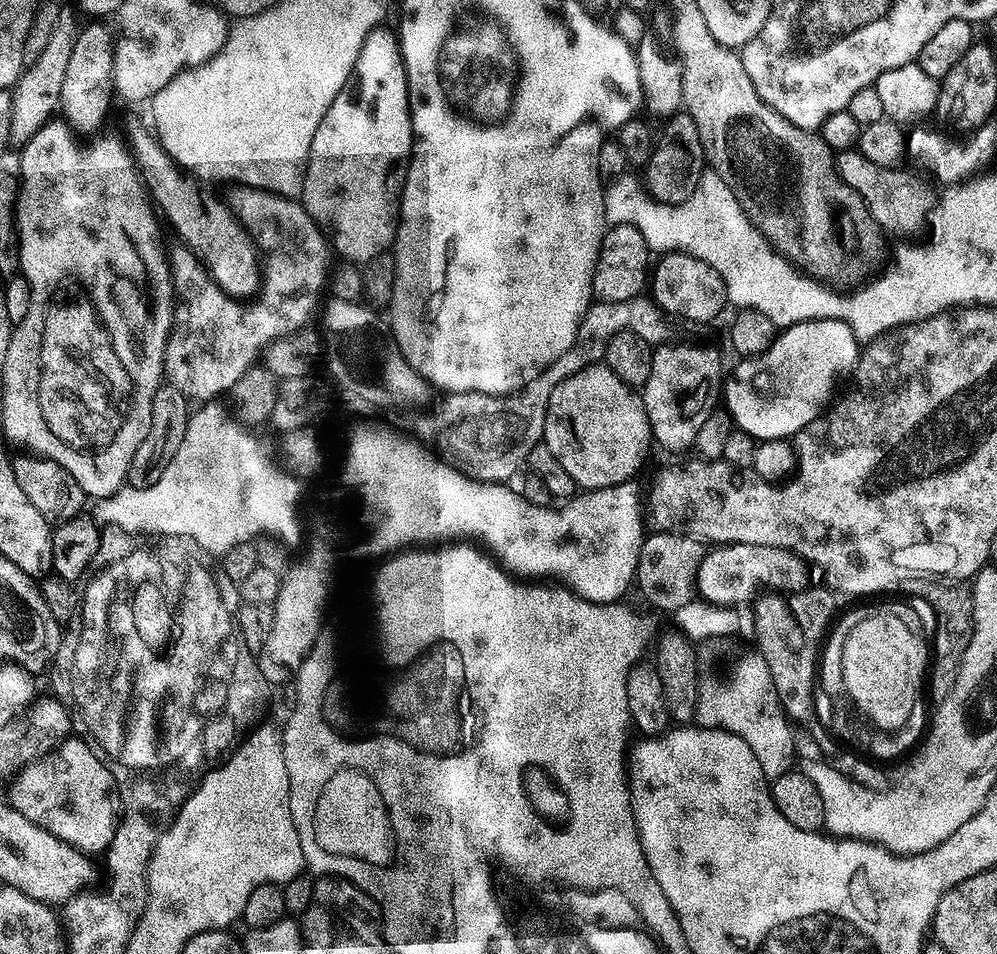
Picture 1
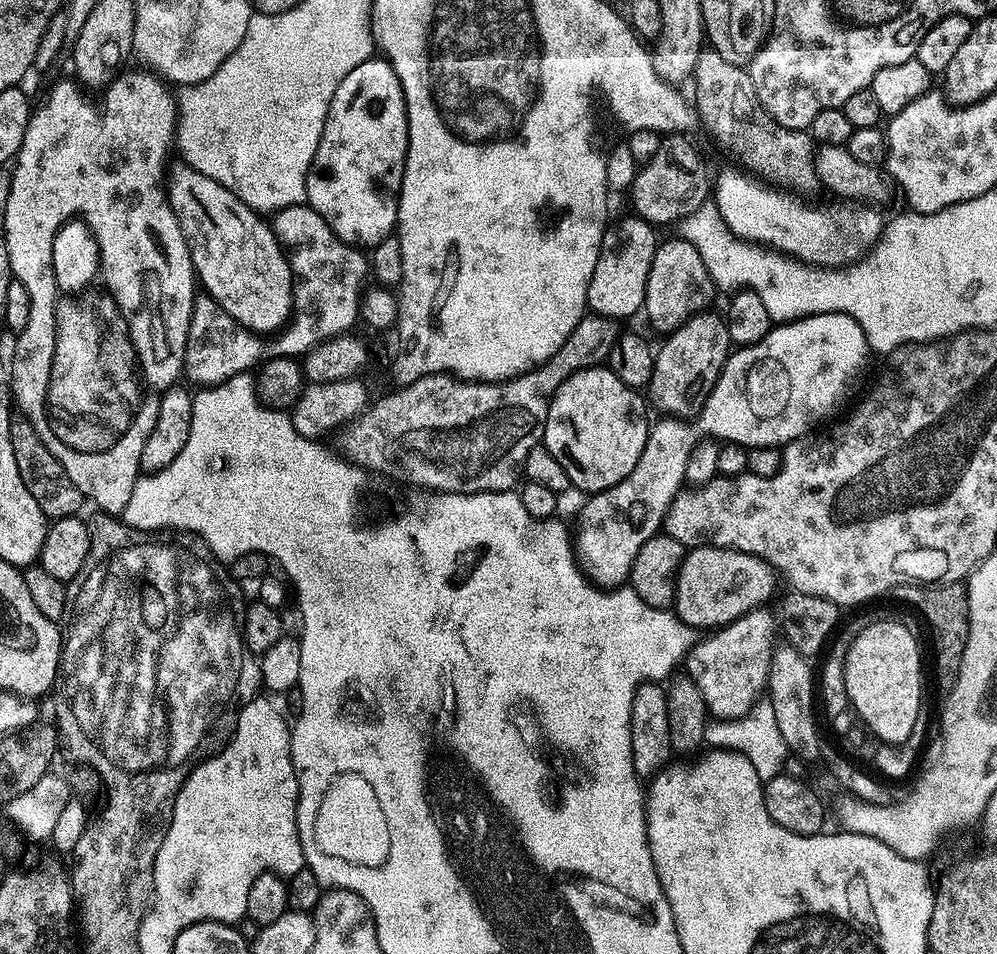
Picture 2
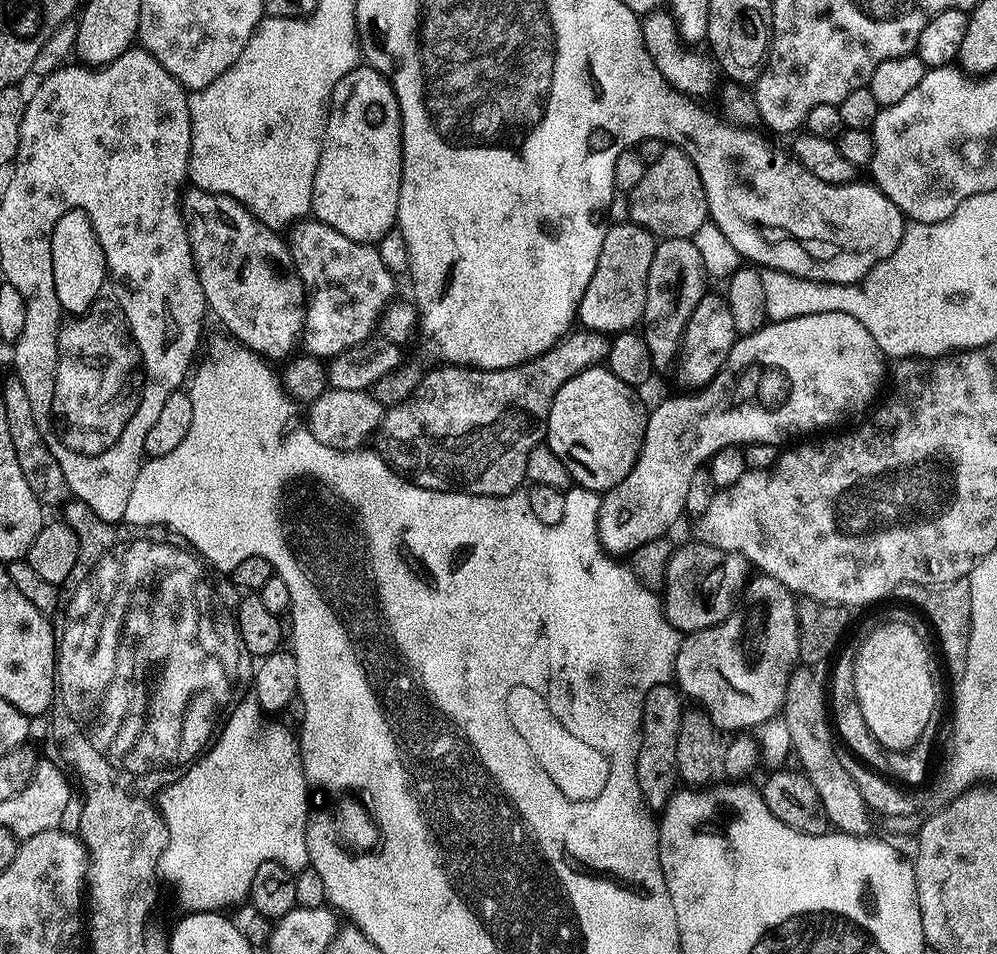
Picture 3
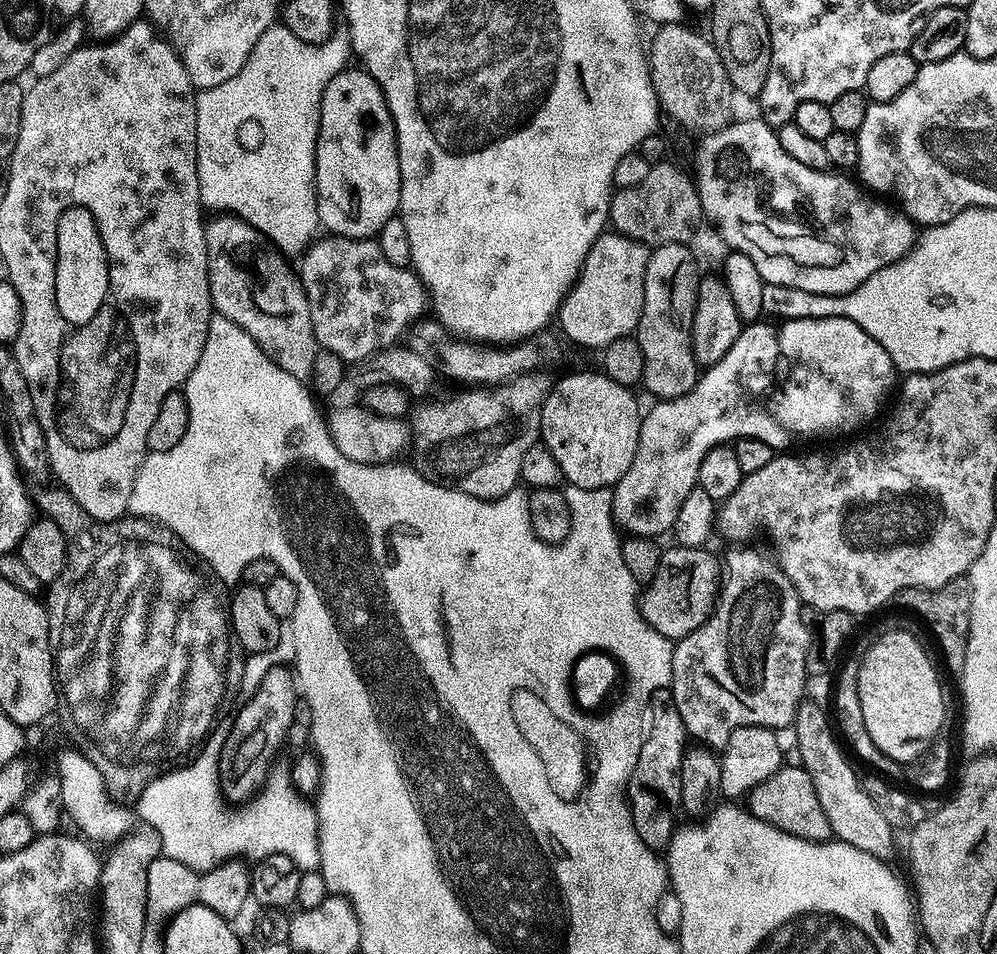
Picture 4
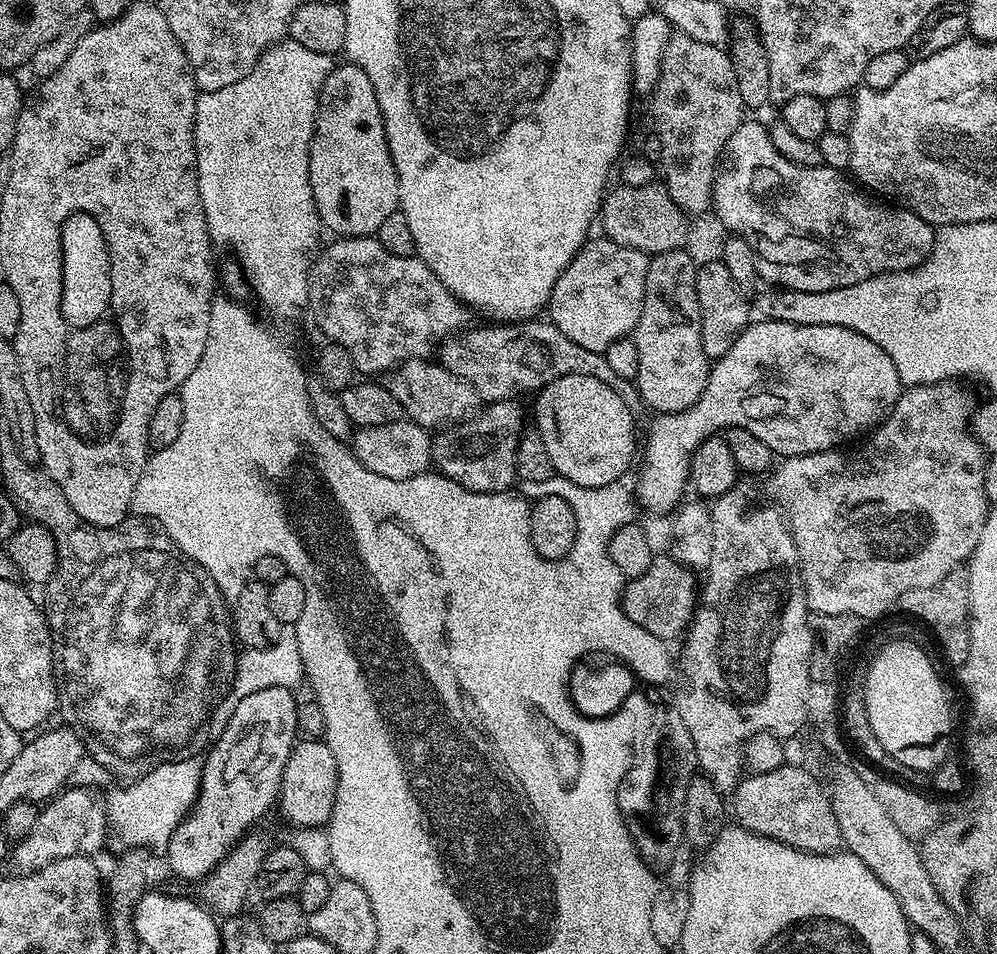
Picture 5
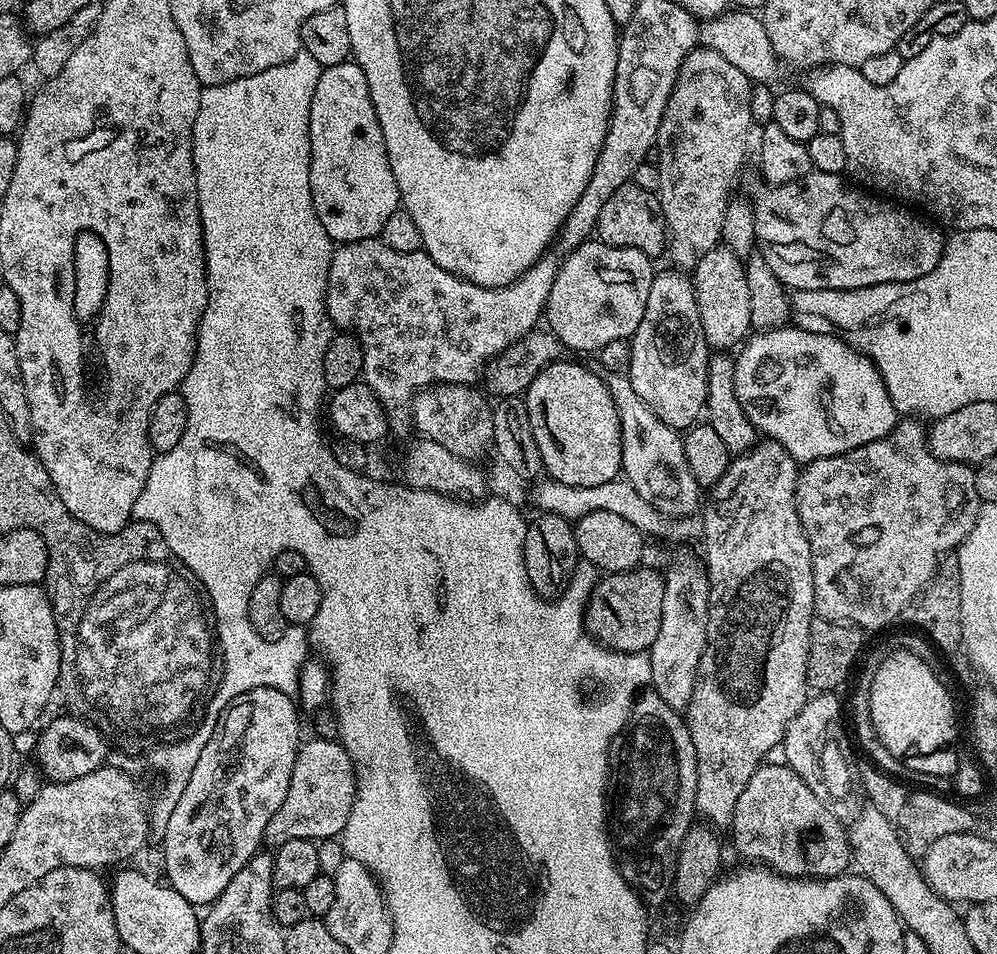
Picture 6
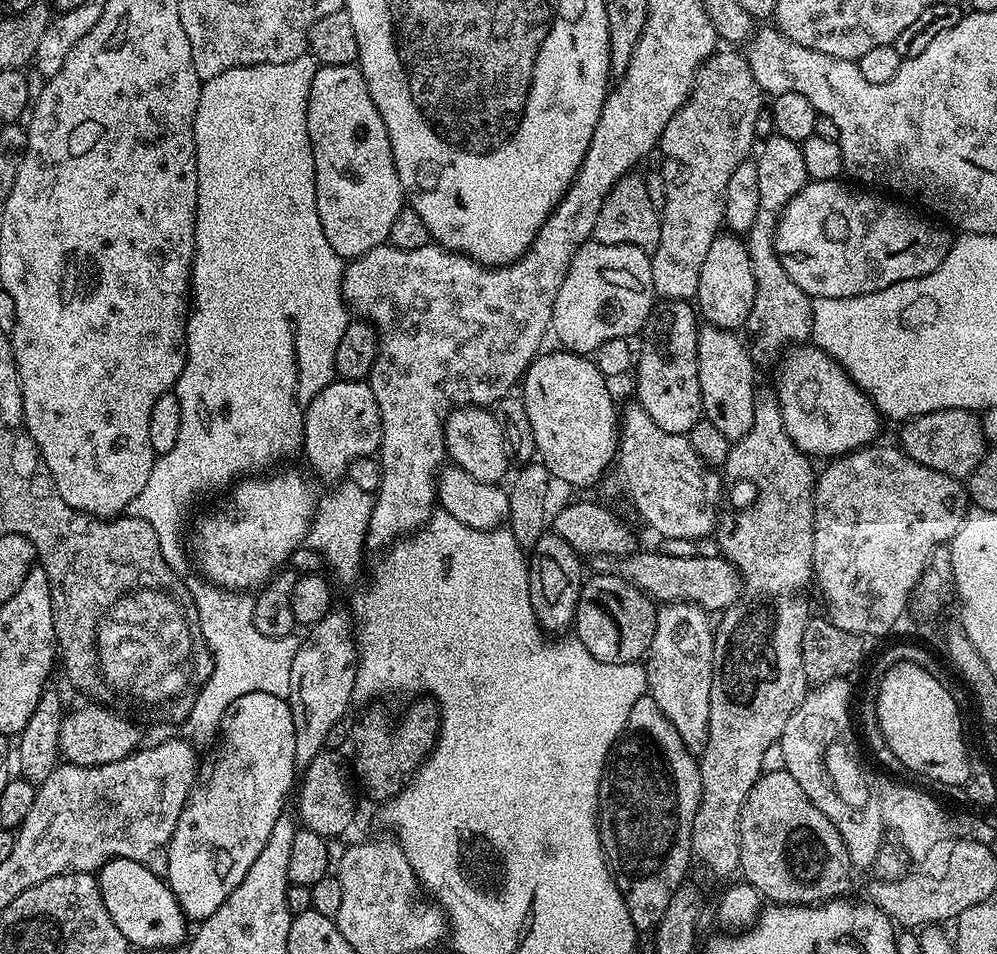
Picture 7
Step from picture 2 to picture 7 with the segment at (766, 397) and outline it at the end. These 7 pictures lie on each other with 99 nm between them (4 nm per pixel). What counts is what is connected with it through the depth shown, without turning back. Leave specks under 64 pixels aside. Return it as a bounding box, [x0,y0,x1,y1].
[774,346,882,458]

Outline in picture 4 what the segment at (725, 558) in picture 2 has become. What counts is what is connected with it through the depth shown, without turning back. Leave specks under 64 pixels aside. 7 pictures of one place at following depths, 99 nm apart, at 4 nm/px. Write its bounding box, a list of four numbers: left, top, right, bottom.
[639,547,722,641]

